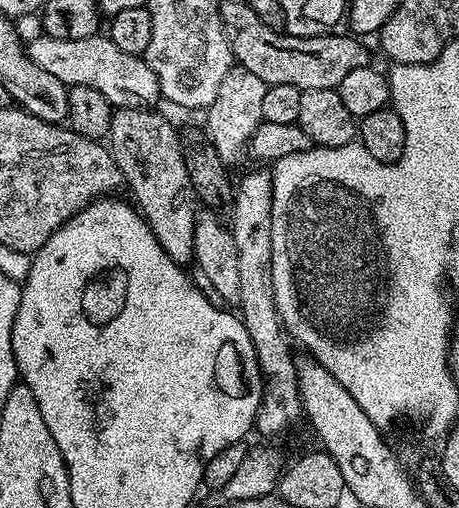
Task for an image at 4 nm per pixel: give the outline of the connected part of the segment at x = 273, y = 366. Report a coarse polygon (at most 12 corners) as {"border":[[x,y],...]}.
{"border":[[248,171],[230,212],[238,314],[264,379],[255,430],[301,422],[274,301],[272,173]]}

